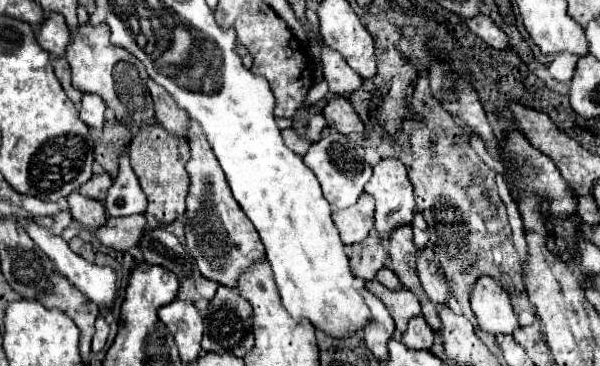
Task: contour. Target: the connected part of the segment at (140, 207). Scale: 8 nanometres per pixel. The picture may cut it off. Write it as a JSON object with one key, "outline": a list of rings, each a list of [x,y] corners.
{"outline":[[[128,154],[120,158],[120,174],[110,186],[106,200],[106,214],[108,216],[130,216],[130,214],[144,214],[146,210],[146,196],[140,190],[138,178],[130,166]]]}

